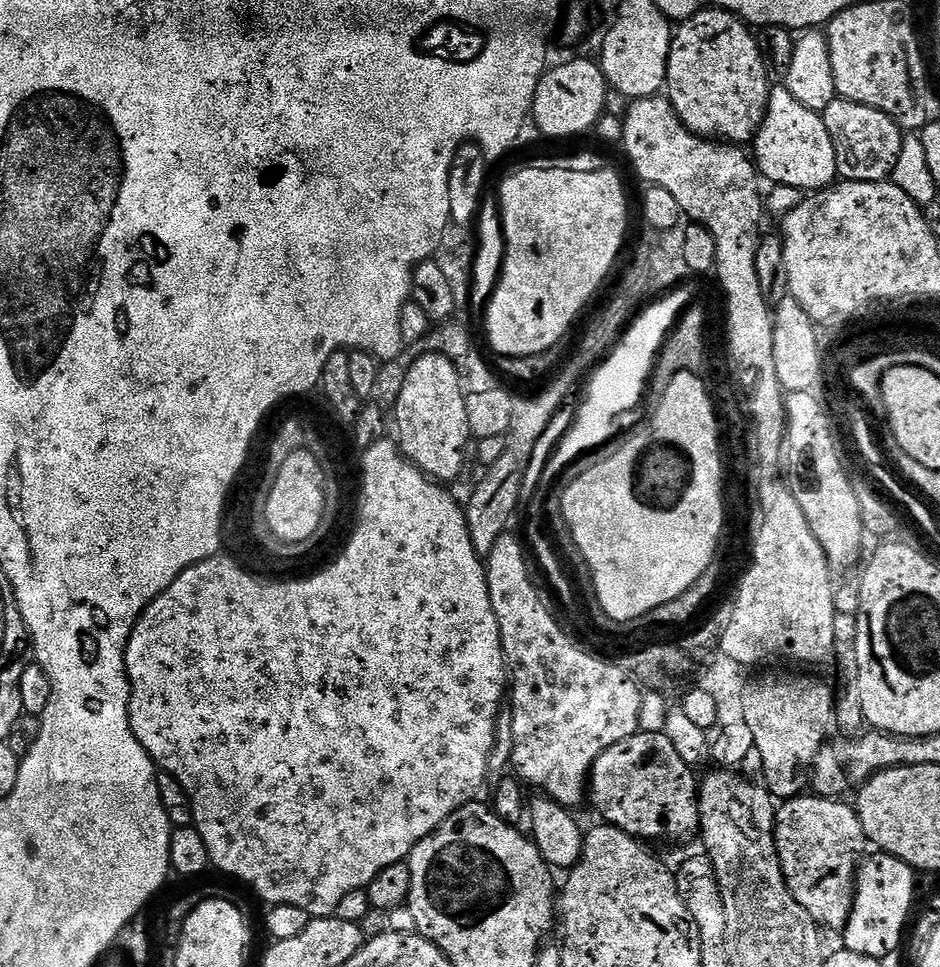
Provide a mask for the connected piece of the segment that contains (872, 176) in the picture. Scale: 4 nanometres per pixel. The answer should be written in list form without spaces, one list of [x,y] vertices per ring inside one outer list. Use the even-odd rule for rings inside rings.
[[[837,98],[822,115],[834,142],[836,175],[841,181],[878,182],[891,177],[894,166],[898,166],[898,154],[902,154],[905,133],[885,112]]]

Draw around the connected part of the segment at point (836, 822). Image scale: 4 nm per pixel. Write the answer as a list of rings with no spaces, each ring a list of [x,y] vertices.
[[[801,794],[779,805],[775,822],[776,852],[787,889],[817,924],[825,929],[832,928],[828,930],[834,932],[841,931],[849,918],[856,870],[868,847],[855,807],[844,802],[815,794]]]

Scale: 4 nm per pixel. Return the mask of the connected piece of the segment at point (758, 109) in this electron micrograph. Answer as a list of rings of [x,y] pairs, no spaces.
[[[709,7],[694,13],[689,20],[683,21],[675,29],[668,59],[666,99],[674,106],[680,121],[697,136],[744,146],[760,129],[760,121],[764,118],[764,106],[768,103],[770,91],[770,68],[766,63],[761,41],[757,37],[756,41],[752,37],[752,32],[753,29],[733,12]]]

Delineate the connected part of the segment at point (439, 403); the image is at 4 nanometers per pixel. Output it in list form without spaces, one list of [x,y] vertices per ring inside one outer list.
[[[427,352],[416,359],[414,366],[410,366],[410,374],[406,374],[402,394],[398,394],[394,436],[400,451],[425,476],[437,482],[449,482],[464,468],[463,448],[470,441],[464,398],[452,360],[436,352]]]

